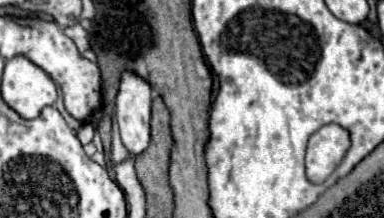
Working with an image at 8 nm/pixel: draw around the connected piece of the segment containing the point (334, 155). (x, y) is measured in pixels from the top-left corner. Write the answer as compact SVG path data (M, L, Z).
M323 125L309 137L307 157L305 157L305 175L311 183L323 183L335 167L343 161L347 149L351 147L349 131L341 125Z

